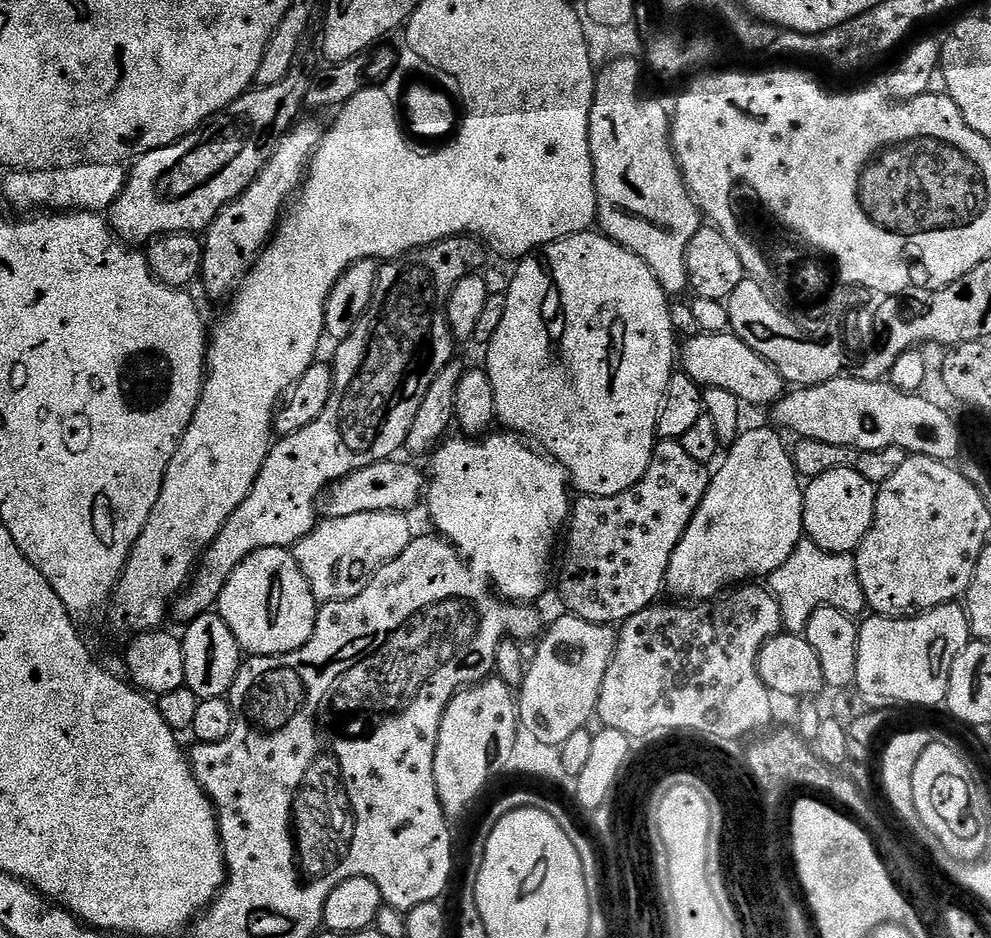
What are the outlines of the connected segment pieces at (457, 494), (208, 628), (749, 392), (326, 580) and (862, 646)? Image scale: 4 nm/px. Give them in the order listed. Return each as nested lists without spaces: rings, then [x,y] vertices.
[[[499,431],[481,435],[479,438],[456,434],[456,437],[453,435],[445,439],[431,453],[432,465],[426,468],[428,516],[437,528],[433,529],[477,573],[485,572],[492,579],[491,587],[505,601],[536,602],[532,600],[538,599],[548,588],[548,567],[551,564],[553,567],[554,564],[552,547],[555,544],[557,547],[558,537],[565,531],[570,515],[570,476],[559,460],[552,459],[535,447],[532,449],[520,444],[524,443],[521,437],[511,431]]]
[[[215,611],[204,612],[183,629],[184,657],[186,658],[186,687],[194,690],[200,700],[218,700],[232,691],[234,678],[242,667],[239,642],[234,638],[230,626]]]
[[[728,332],[696,334],[685,348],[683,345],[682,370],[701,389],[730,390],[730,394],[737,396],[745,405],[772,406],[786,392],[786,382],[780,377],[776,367],[766,362],[766,358],[762,358],[754,350],[750,350],[746,342]]]
[[[367,512],[350,518],[321,519],[306,538],[294,546],[294,555],[317,601],[349,600],[372,580],[383,564],[389,564],[414,538],[412,524],[403,512]]]
[[[953,602],[921,612],[919,616],[897,618],[872,614],[869,617],[865,624],[859,625],[855,683],[855,687],[860,688],[859,695],[873,701],[921,704],[924,708],[943,705],[948,699],[954,658],[958,658],[961,650],[973,639],[968,629],[967,611],[959,603]]]

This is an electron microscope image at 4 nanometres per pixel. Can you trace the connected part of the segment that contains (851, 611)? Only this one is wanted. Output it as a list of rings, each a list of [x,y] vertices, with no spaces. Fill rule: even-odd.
[[[807,538],[801,539],[794,554],[772,572],[770,591],[780,607],[783,631],[788,634],[803,634],[810,614],[819,608],[837,608],[853,618],[859,617],[859,612],[866,608],[855,555],[827,552]]]

